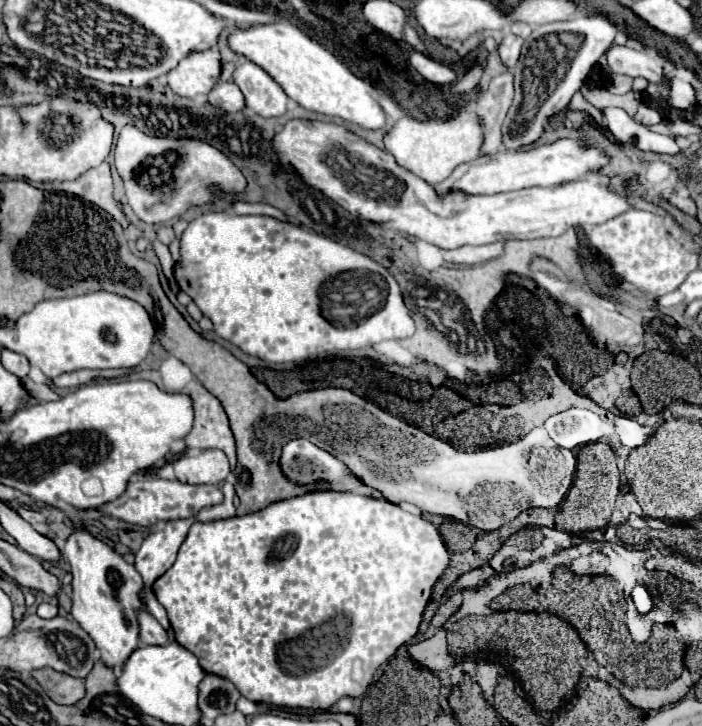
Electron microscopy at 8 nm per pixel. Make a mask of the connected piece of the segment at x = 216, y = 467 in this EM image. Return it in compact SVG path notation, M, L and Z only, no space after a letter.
M203 450L199 454L187 454L173 462L175 476L187 484L219 484L231 468L227 456L221 450Z

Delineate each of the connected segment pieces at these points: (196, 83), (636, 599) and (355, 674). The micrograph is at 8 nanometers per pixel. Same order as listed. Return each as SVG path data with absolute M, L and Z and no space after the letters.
M217 50L195 52L189 58L181 60L175 70L167 74L169 88L187 98L199 94L209 94L211 88L219 82L221 74L221 56Z
M637 584L633 590L631 590L631 600L633 600L633 606L635 610L643 616L643 614L649 614L651 610L657 608L657 596L651 592L651 588L643 586L643 584Z
M307 492L297 498L273 502L253 514L213 522L193 522L187 538L177 552L177 560L163 576L155 580L153 594L167 610L177 642L197 656L203 672L231 680L241 696L249 698L251 702L273 704L279 708L327 710L343 696L361 696L371 684L375 670L383 662L387 662L399 646L403 646L417 634L423 610L431 598L431 588L441 578L447 566L449 552L443 544L443 538L439 530L425 518L405 512L391 502L379 502L349 492Z

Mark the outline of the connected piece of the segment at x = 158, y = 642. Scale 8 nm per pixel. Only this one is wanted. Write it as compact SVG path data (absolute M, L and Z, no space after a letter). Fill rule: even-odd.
M141 610L137 612L137 622L139 622L139 644L155 644L155 646L163 646L167 644L167 632L161 628L161 624L147 612L147 610Z

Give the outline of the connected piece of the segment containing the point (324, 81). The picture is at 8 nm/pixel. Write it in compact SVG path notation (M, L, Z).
M281 20L267 26L235 30L229 36L229 46L269 72L283 86L287 96L305 110L337 116L365 130L381 130L385 126L385 112L375 96L375 86L365 78L357 78L333 52L309 38L295 24Z

